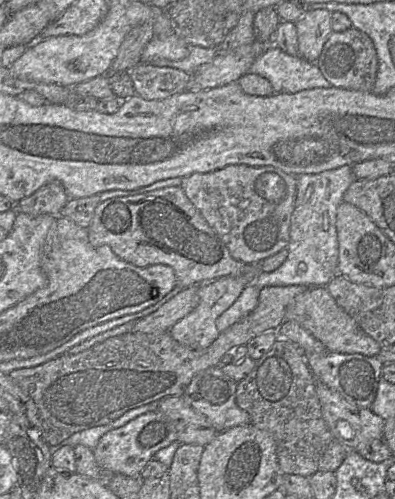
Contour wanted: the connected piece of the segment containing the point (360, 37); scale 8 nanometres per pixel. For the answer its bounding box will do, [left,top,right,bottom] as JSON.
[315,27,378,92]

